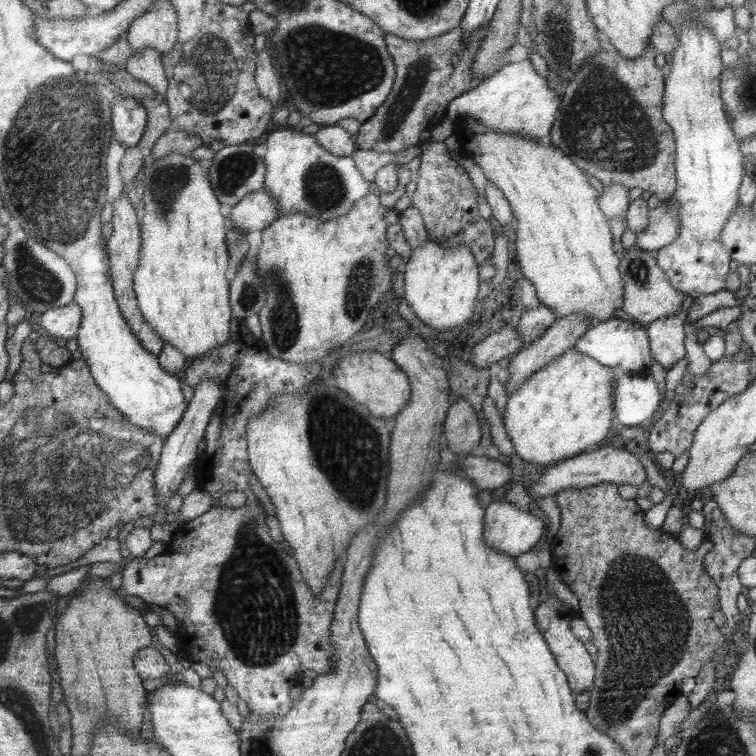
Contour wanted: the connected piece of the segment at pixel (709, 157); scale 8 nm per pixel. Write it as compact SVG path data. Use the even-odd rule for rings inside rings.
M691 15L689 25L674 31L677 46L672 52L671 64L667 67L664 79L664 112L663 120L675 134L676 154L676 192L671 196L677 211L677 238L667 246L659 248L655 253L657 267L669 279L673 289L693 299L701 295L710 295L715 290L723 288L725 274L732 272L729 269L731 254L725 254L723 242L719 232L724 230L725 222L733 214L737 205L737 188L743 176L743 156L739 152L739 143L734 132L729 127L723 98L720 96L721 45L713 37L711 31L699 21L699 17Z

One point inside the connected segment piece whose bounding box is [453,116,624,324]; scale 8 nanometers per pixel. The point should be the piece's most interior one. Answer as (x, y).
(563, 245)

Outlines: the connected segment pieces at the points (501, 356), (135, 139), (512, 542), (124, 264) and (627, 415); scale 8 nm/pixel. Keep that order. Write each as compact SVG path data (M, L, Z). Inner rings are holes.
M501 327L498 332L490 333L472 348L473 367L489 368L492 363L505 363L510 354L521 348L521 337L515 327Z
M116 98L112 108L112 128L115 141L133 148L141 140L146 124L145 109L135 99Z
M505 499L491 501L484 508L484 542L490 549L515 558L541 538L543 522Z
M124 195L112 202L112 219L110 220L112 226L112 232L109 234L105 244L108 246L108 256L110 272L112 274L113 288L115 289L116 303L120 307L120 312L124 315L124 319L127 321L129 328L136 335L137 340L143 345L147 352L152 353L156 357L163 350L164 341L161 337L153 331L153 327L149 327L147 321L144 319L143 313L140 311L139 305L136 303L136 293L133 286L133 275L136 268L139 265L140 255L140 236L139 228L137 228L137 220L135 220L134 206L129 204L129 198Z
M616 374L614 416L623 426L642 425L658 408L660 395L650 375Z

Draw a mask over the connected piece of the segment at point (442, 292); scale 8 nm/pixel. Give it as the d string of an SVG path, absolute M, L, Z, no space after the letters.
M427 238L410 252L409 261L401 267L403 296L421 324L437 331L464 327L473 316L473 304L479 282L478 266L469 248L463 245L441 248Z

